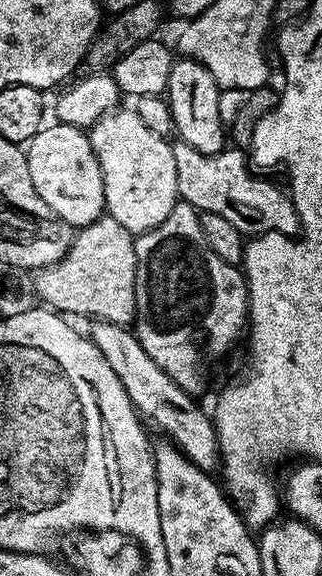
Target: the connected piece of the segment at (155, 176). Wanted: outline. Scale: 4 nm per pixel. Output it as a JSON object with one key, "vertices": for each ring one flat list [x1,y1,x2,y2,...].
{"vertices":[[116,109,98,119,89,129,93,153,99,162,108,216,133,233,142,233,161,225,180,202,177,168,173,165,171,143,153,133,133,109]]}

